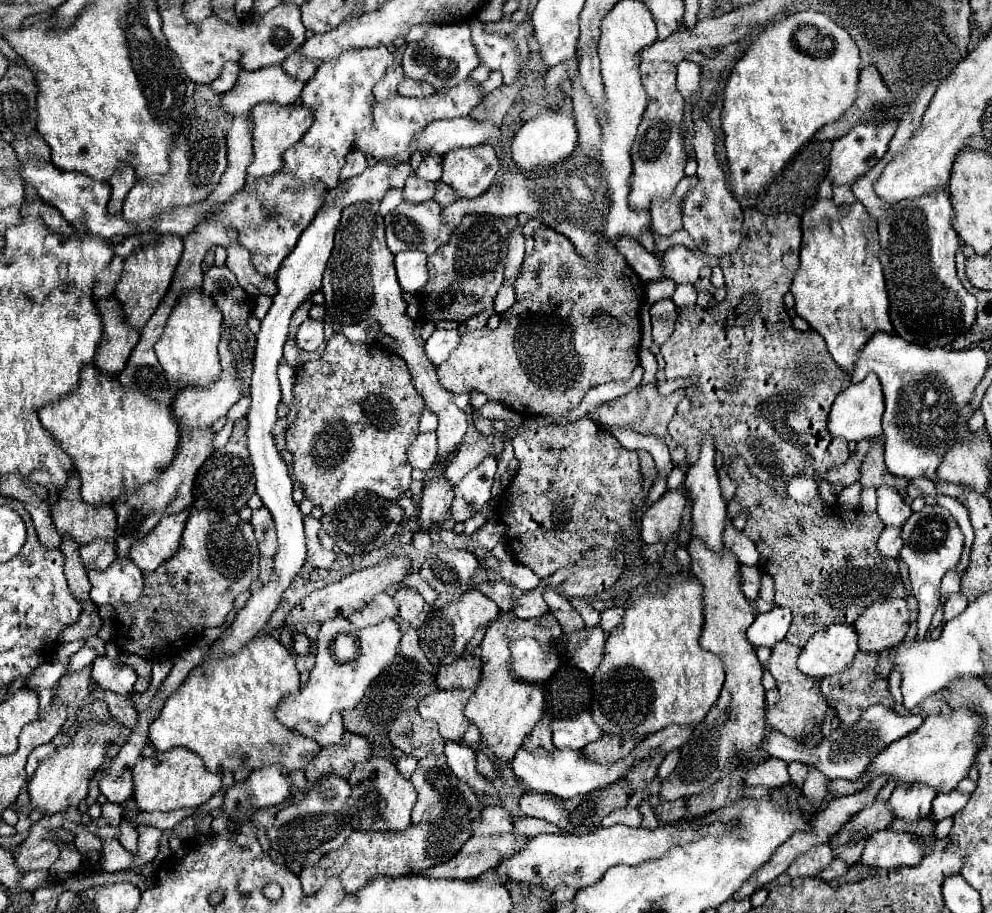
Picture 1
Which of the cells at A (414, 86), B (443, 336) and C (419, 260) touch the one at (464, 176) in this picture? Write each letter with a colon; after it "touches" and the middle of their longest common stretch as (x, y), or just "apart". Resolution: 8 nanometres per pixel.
A: apart
B: apart
C: apart

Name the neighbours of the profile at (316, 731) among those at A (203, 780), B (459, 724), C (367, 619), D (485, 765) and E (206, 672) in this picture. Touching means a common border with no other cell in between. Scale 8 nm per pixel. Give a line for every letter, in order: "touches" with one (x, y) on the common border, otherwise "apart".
A: apart
B: apart
C: apart
D: apart
E: touches (307, 737)

